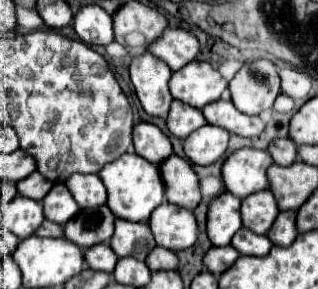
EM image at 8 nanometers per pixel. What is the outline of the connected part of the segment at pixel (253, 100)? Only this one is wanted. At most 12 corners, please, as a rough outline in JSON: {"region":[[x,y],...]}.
{"region":[[271,60],[245,62],[229,82],[243,114],[269,110],[279,96]]}

